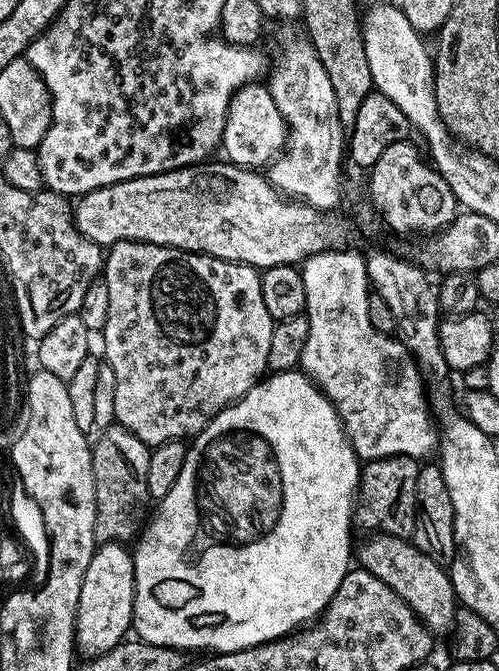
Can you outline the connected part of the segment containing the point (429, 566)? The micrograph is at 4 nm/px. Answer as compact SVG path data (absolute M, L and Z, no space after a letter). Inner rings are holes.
M373 533L368 540L356 548L356 560L365 572L374 574L392 590L423 621L425 627L435 635L449 633L456 617L458 601L453 589L451 575L441 564L423 554L409 539L401 536Z

